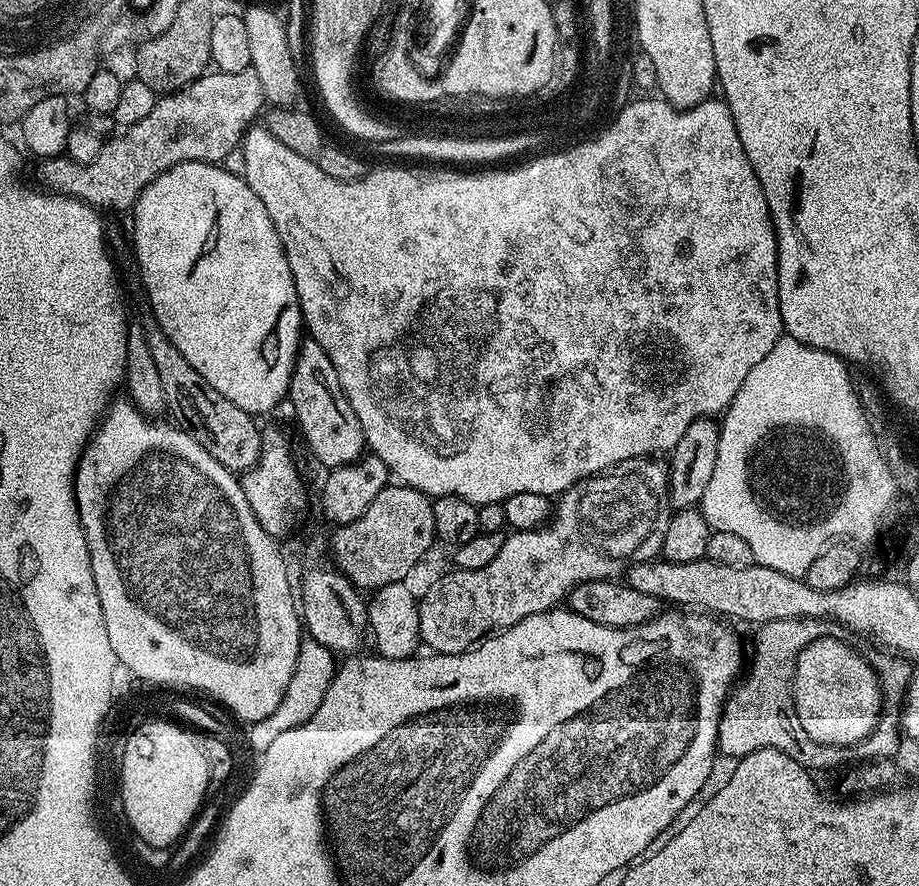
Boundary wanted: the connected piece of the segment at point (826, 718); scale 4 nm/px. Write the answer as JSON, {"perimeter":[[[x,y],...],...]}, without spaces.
{"perimeter":[[[824,636],[808,643],[796,659],[793,692],[802,730],[819,745],[854,745],[873,732],[883,696],[875,667],[843,639]]]}

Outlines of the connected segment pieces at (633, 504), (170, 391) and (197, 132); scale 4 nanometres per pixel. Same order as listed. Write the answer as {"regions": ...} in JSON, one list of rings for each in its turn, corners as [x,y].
{"regions":[[[[647,456],[630,458],[605,472],[587,476],[560,493],[552,519],[543,528],[505,535],[502,550],[498,550],[494,562],[482,566],[482,570],[452,570],[449,576],[434,581],[428,593],[419,597],[421,641],[441,656],[470,652],[489,636],[505,632],[510,626],[522,622],[522,618],[551,612],[563,605],[575,584],[616,578],[619,572],[620,575],[627,573],[635,564],[657,559],[661,555],[666,526],[672,521],[673,511],[672,500],[668,497],[668,466],[663,459]]],[[[144,313],[140,323],[146,334],[150,355],[161,377],[167,411],[170,414],[172,412],[172,418],[177,425],[191,434],[212,457],[218,458],[219,462],[232,472],[243,474],[255,468],[261,456],[261,429],[256,426],[255,417],[239,409],[234,402],[230,402],[230,398],[223,397],[214,386],[206,382],[202,374],[199,374],[190,362],[186,362],[178,348],[162,333],[151,313]]],[[[252,67],[237,72],[208,70],[187,88],[161,95],[156,101],[154,110],[150,110],[150,114],[146,114],[142,122],[134,122],[129,128],[119,133],[121,136],[116,136],[113,140],[105,139],[102,150],[98,158],[94,158],[94,162],[79,164],[68,159],[64,154],[41,159],[38,164],[40,165],[40,180],[45,184],[41,185],[49,193],[81,200],[83,204],[89,204],[91,208],[97,210],[109,208],[112,212],[127,213],[136,205],[136,199],[142,194],[142,190],[146,190],[146,186],[150,186],[150,182],[154,182],[154,178],[166,170],[182,162],[220,164],[224,161],[230,150],[241,147],[244,133],[255,121],[252,119],[260,111],[263,113],[265,108],[262,81],[258,79],[258,74],[254,74]]]]}

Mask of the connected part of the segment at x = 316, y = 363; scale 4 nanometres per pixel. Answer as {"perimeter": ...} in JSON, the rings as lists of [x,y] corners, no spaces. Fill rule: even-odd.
{"perimeter":[[[311,338],[301,339],[286,400],[287,403],[292,403],[292,412],[296,415],[296,424],[300,427],[300,432],[304,435],[304,440],[308,443],[308,448],[312,451],[313,458],[318,463],[325,464],[325,469],[331,470],[341,468],[347,464],[353,464],[354,461],[365,455],[366,445],[362,422],[358,422],[358,414],[354,414],[354,406],[350,406],[346,394],[338,382],[334,362],[330,362],[330,357],[326,354],[326,350],[322,350],[322,346],[318,346],[316,340]]]}

